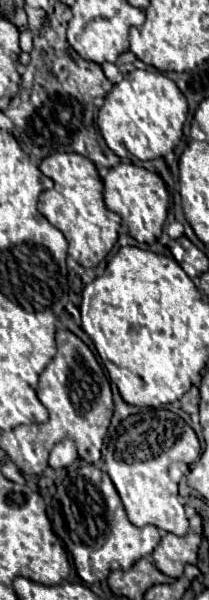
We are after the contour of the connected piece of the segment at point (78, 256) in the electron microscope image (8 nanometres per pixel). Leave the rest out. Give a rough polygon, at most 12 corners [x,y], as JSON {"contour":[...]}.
{"contour":[[54,153],[38,211],[64,233],[68,255],[96,267],[121,217],[102,199],[94,163]]}

